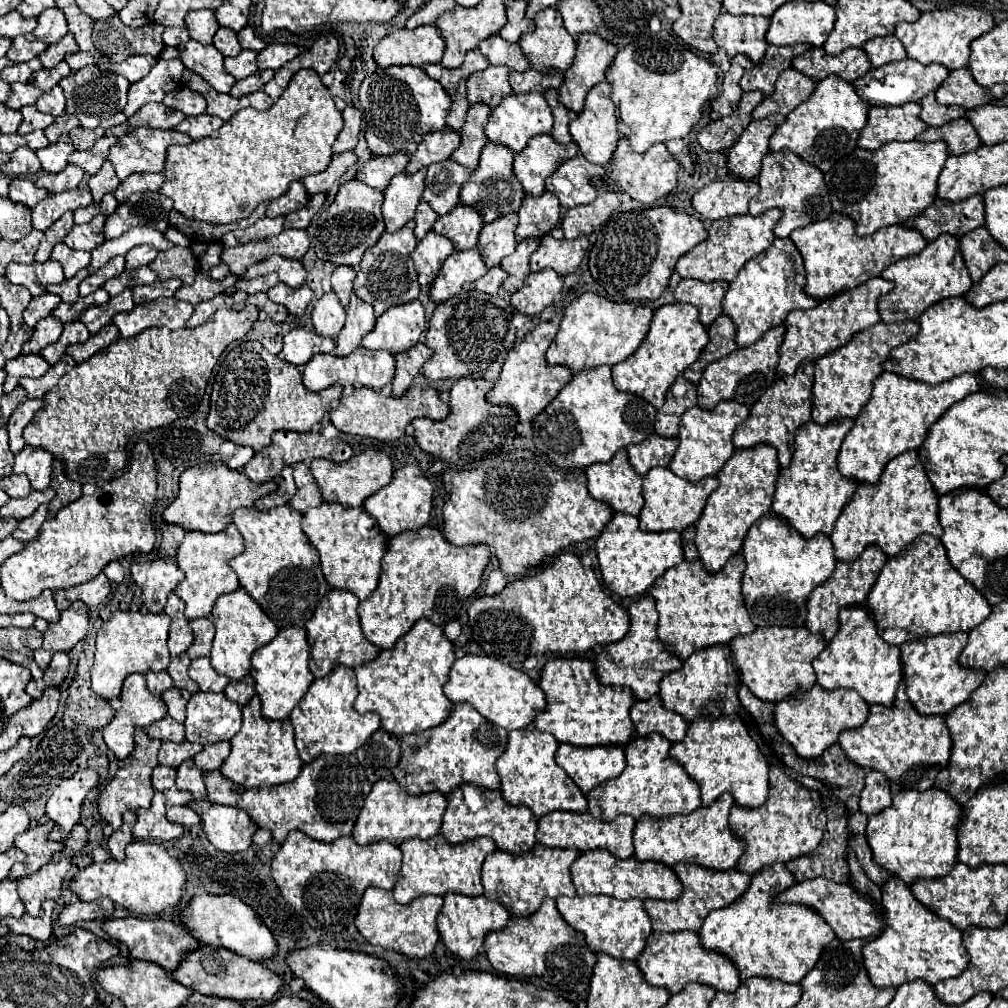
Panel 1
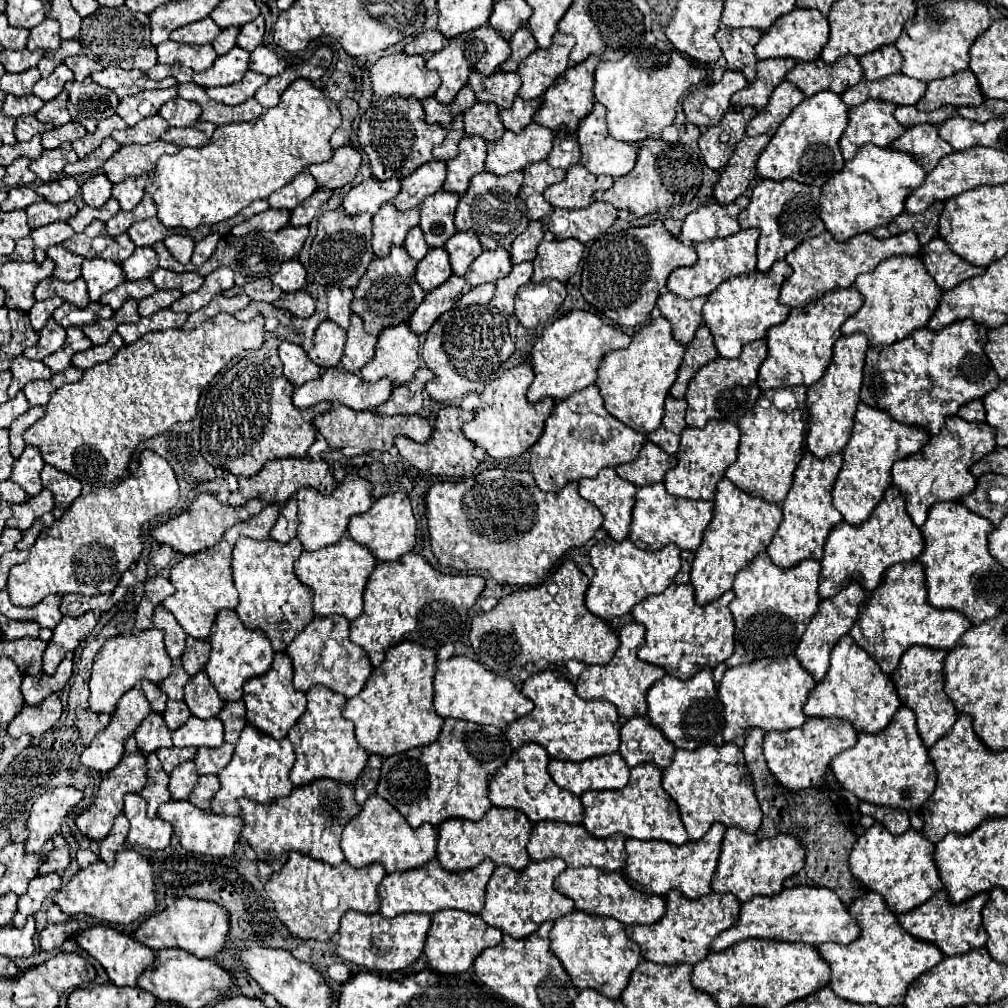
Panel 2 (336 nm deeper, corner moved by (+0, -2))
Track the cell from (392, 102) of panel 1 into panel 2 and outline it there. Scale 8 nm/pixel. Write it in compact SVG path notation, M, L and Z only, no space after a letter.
M394 97L372 101L358 127L358 143L368 155L370 169L376 179L404 179L416 171L416 167L432 159L432 149L444 141L446 129L440 125L428 125L424 117L422 103L416 99Z

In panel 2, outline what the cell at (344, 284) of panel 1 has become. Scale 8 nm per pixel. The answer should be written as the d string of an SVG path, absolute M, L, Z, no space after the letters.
M332 287L328 293L328 319L338 323L342 329L348 329L350 325L352 297L352 289L348 287Z

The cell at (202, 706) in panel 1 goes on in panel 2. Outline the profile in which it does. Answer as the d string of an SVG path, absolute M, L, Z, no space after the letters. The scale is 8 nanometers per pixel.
M190 717L174 731L172 743L176 747L220 747L220 743L224 743L224 727L218 717L206 721Z

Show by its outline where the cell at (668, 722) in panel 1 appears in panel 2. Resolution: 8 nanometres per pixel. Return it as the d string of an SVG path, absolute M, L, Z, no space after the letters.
M648 717L628 719L620 731L620 749L628 767L654 763L666 769L674 759L674 745L648 721Z

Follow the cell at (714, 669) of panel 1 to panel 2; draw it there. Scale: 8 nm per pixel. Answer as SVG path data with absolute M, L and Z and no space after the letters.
M704 667L690 679L676 679L670 675L664 675L660 681L656 681L648 695L648 719L658 727L664 735L668 735L670 743L676 749L696 749L702 745L724 745L722 729L724 729L724 715L722 715L722 703L718 701L718 691L712 679L712 669Z

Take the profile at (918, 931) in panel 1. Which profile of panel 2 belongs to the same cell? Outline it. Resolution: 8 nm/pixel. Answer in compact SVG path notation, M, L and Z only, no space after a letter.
M866 893L864 897L856 899L848 907L848 911L860 927L860 937L850 945L824 943L818 947L820 957L828 963L832 971L830 977L832 991L842 999L860 1005L868 1003L876 1003L880 1007L902 1005L908 985L914 979L918 979L924 971L936 967L936 963L940 963L944 955L932 943L918 941L912 935L908 935L896 923L896 915L888 911L884 899L876 893Z

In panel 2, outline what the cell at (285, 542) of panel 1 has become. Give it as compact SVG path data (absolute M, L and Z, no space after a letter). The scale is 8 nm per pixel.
M240 537L232 553L234 585L240 595L236 613L244 627L260 629L270 639L274 651L284 651L288 643L314 619L312 591L298 583L294 575L294 561L300 553L302 545L298 539L282 545L272 539L254 541L248 537Z

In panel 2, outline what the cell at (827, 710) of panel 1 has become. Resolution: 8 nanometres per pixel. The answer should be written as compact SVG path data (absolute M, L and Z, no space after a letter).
M808 717L806 723L798 729L782 731L782 733L770 731L764 739L764 757L766 757L770 773L782 787L786 787L790 791L802 791L802 789L826 785L828 765L830 765L832 757L854 747L856 739L858 739L858 733L854 731L854 727L848 721Z

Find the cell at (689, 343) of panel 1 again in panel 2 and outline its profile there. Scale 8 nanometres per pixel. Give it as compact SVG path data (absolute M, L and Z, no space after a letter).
M658 317L640 327L626 349L606 353L594 381L604 397L606 411L642 435L656 431L662 423L664 399L676 381L684 351L686 347L674 341L668 319Z

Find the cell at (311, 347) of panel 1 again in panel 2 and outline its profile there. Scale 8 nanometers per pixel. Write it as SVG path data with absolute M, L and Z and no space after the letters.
M280 343L278 347L278 355L282 359L282 365L284 365L284 377L294 385L294 387L300 387L304 385L306 381L312 381L316 377L320 377L320 367L314 365L306 351L300 347L300 345L294 345L294 343Z

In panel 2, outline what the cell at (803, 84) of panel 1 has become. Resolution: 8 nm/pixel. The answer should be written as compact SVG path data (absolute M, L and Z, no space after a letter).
M782 81L774 89L768 105L764 109L760 109L758 115L748 123L746 135L750 135L750 137L770 135L772 137L776 133L778 125L792 113L792 109L800 101L804 101L804 93L796 85L792 85L788 81Z

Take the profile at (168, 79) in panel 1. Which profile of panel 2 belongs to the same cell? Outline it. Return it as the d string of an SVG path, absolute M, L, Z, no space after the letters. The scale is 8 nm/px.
M177 86L154 89L154 91L140 91L136 95L120 99L116 115L120 115L128 123L128 127L134 127L138 121L156 115L162 103L166 103L168 99L175 99L177 96Z

